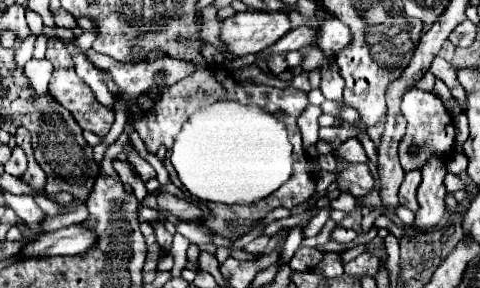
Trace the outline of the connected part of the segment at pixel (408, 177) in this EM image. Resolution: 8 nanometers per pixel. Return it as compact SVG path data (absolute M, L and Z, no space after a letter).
M409 171L409 173L405 173L405 179L399 187L399 203L411 211L419 209L417 197L415 197L419 181L421 181L421 171Z

